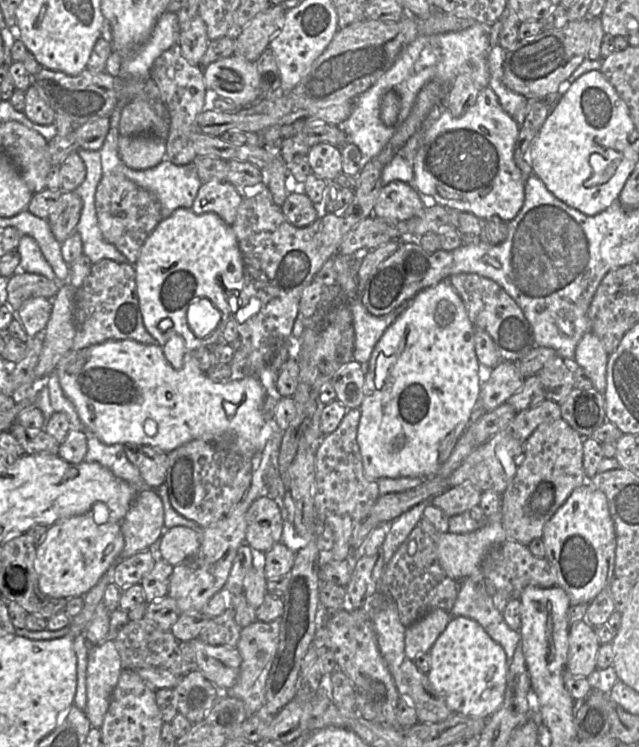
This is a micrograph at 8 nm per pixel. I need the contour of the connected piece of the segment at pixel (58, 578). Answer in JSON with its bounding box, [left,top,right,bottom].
[35,510,124,599]

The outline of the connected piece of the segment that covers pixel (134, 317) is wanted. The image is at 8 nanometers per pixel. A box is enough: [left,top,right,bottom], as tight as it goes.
[72,259,156,351]

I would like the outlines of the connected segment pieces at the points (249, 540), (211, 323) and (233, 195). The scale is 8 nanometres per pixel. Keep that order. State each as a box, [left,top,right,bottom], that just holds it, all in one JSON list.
[[245,494,283,553],[186,298,221,338],[190,179,242,225]]

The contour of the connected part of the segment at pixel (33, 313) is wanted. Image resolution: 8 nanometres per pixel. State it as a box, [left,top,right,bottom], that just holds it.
[16,297,53,338]

